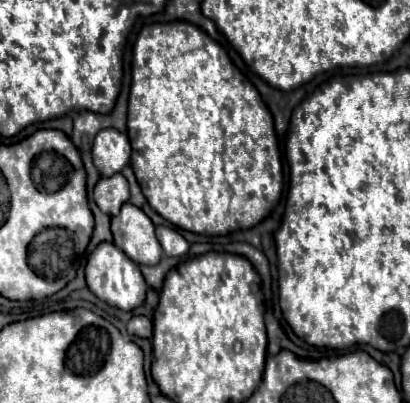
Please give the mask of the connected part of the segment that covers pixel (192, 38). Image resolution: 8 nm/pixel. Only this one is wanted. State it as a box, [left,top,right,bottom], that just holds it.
[128,23,282,235]

